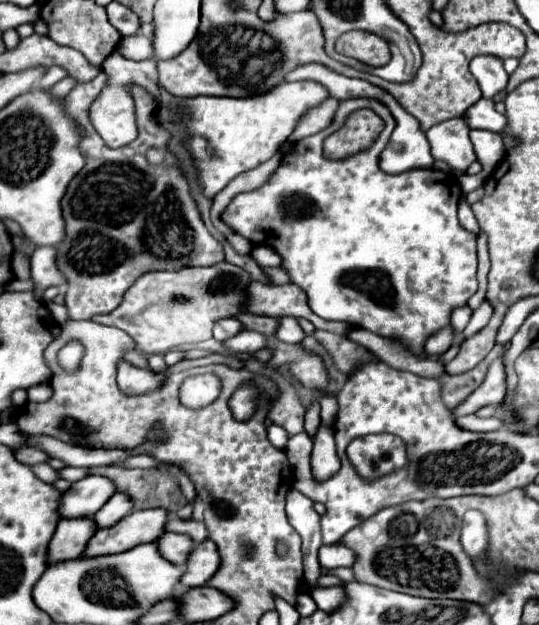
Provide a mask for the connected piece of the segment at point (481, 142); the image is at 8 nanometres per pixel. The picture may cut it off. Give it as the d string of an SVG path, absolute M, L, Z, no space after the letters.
M471 130L471 142L475 146L475 154L483 170L491 174L505 156L503 138L489 130Z

